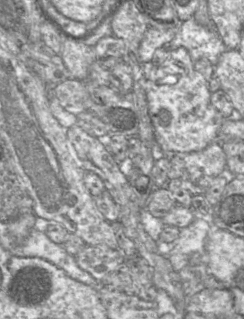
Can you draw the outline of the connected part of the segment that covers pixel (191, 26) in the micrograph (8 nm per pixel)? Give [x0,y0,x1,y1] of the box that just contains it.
[161,18,228,66]

